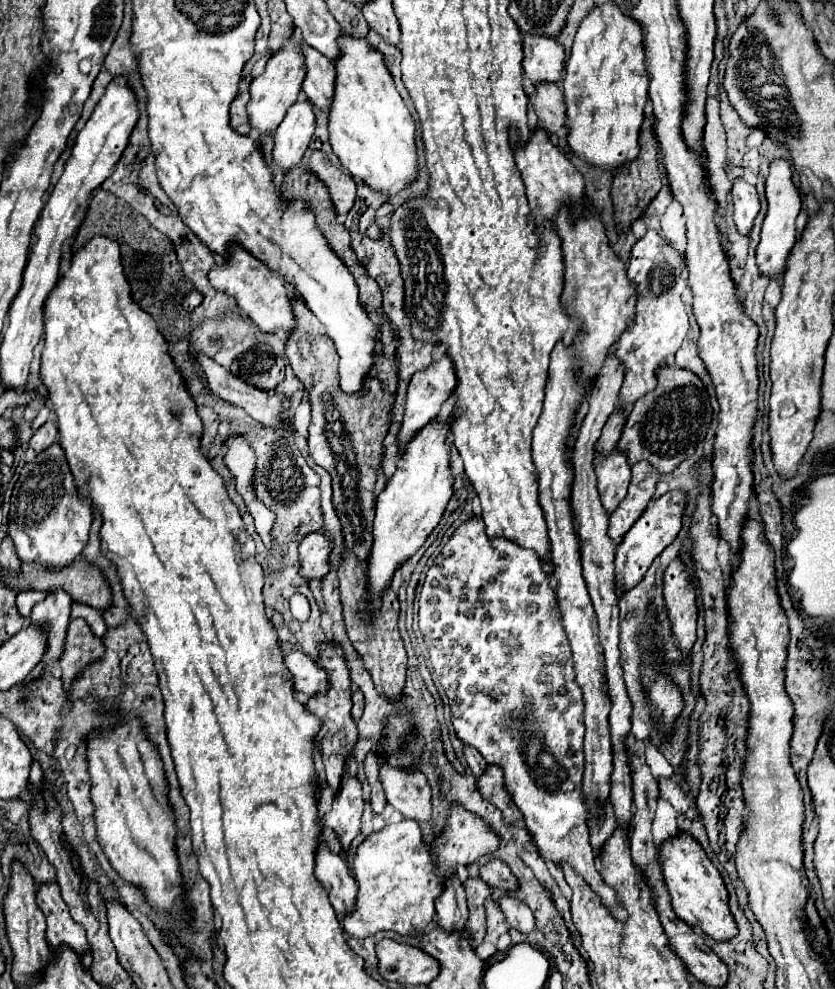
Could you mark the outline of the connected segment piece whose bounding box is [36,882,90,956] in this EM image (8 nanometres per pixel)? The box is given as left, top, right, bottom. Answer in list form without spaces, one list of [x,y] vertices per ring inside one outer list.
[[[56,882],[42,886],[36,894],[36,902],[46,916],[46,940],[52,952],[56,952],[60,946],[68,946],[78,956],[84,956],[86,952],[90,952],[86,932],[80,924],[72,920]]]

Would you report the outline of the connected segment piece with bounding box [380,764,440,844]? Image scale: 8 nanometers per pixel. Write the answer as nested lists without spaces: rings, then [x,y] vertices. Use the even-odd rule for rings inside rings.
[[[380,764],[380,782],[386,792],[388,804],[392,804],[404,818],[416,820],[422,828],[424,844],[432,844],[438,826],[432,822],[432,790],[422,772],[394,770],[388,764]]]

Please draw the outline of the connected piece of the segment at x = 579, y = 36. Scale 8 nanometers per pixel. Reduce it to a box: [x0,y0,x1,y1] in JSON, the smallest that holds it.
[562,2,648,168]

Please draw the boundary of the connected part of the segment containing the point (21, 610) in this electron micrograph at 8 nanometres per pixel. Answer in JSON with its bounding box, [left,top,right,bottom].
[16,590,46,618]

